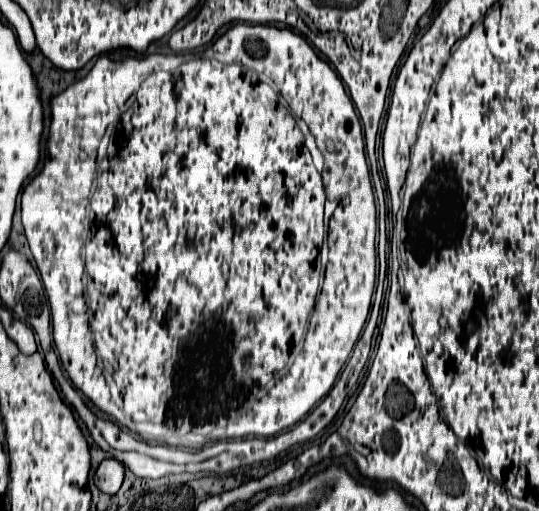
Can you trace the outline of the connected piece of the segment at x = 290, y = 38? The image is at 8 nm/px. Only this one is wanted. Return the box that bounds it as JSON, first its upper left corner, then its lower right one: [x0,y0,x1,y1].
[21,22,390,464]

